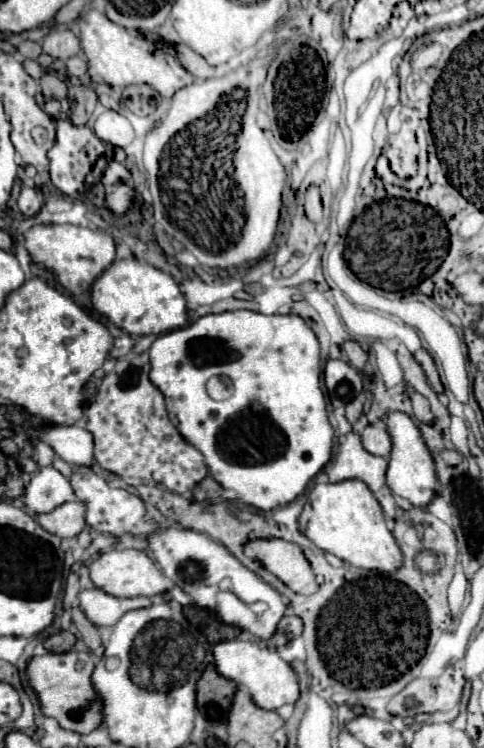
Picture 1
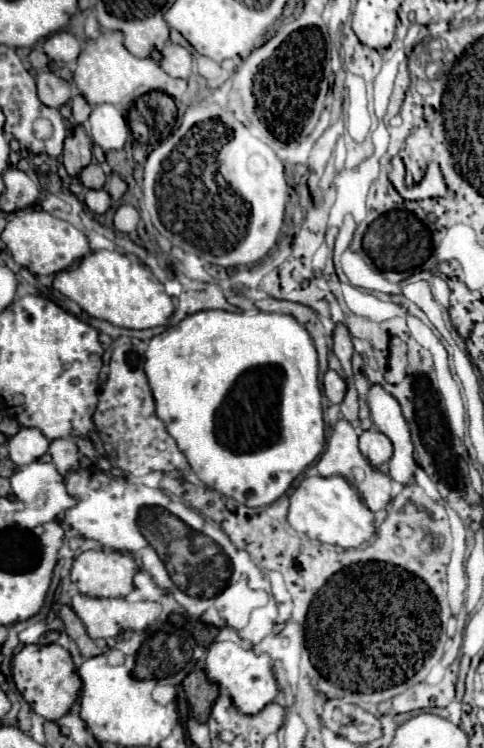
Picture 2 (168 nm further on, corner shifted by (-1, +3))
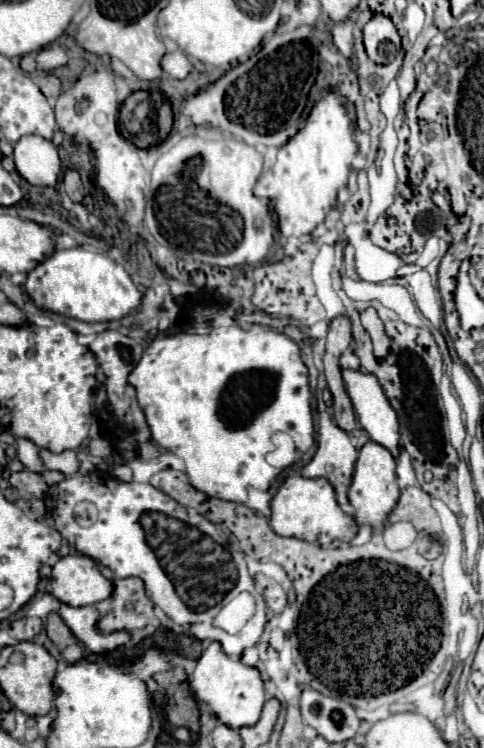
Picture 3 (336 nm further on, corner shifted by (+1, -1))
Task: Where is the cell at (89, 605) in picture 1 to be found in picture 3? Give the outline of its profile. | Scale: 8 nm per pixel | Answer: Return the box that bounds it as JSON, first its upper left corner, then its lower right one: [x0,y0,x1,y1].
[60,604,130,652]

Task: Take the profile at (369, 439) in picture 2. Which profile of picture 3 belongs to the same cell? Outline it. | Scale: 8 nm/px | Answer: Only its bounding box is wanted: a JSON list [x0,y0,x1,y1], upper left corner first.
[348,440,400,530]

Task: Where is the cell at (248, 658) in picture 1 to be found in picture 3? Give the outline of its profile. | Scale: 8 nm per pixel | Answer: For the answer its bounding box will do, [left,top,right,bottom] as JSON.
[190,642,266,730]

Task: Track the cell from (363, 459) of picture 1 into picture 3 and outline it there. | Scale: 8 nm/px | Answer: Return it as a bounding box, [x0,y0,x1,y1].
[302,412,356,514]

